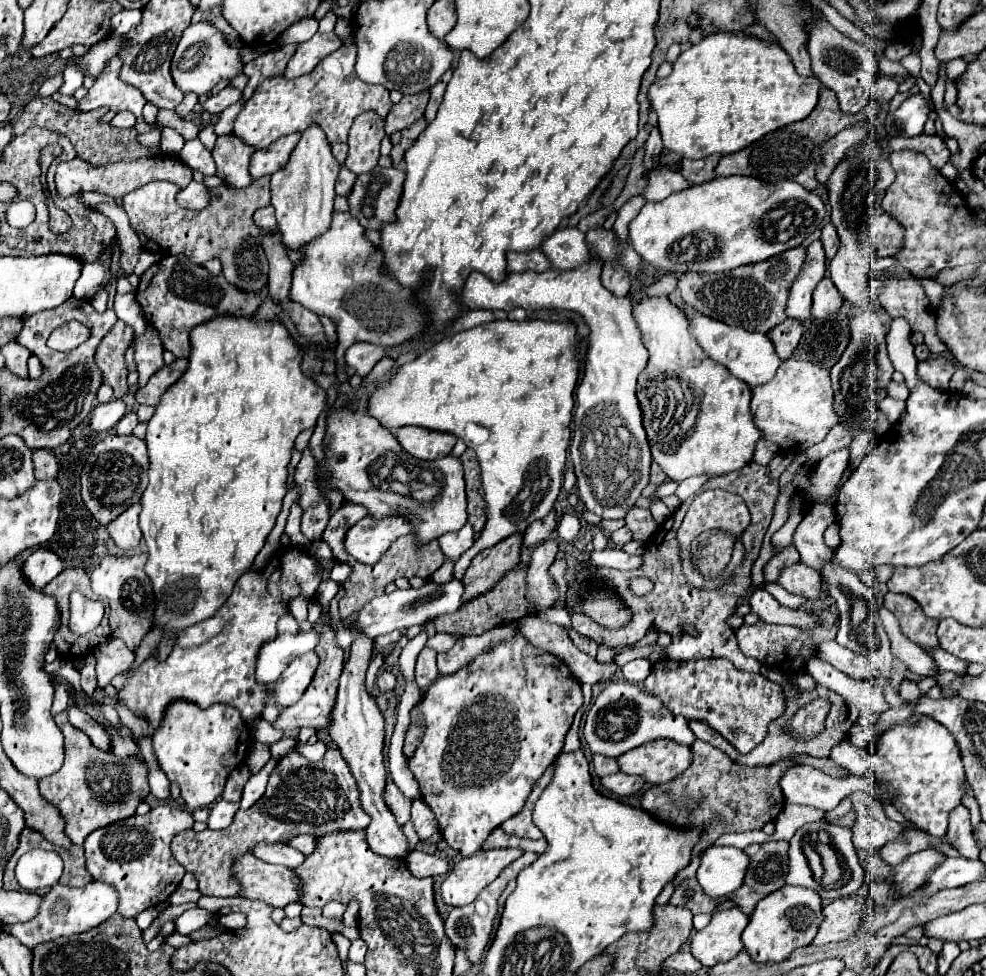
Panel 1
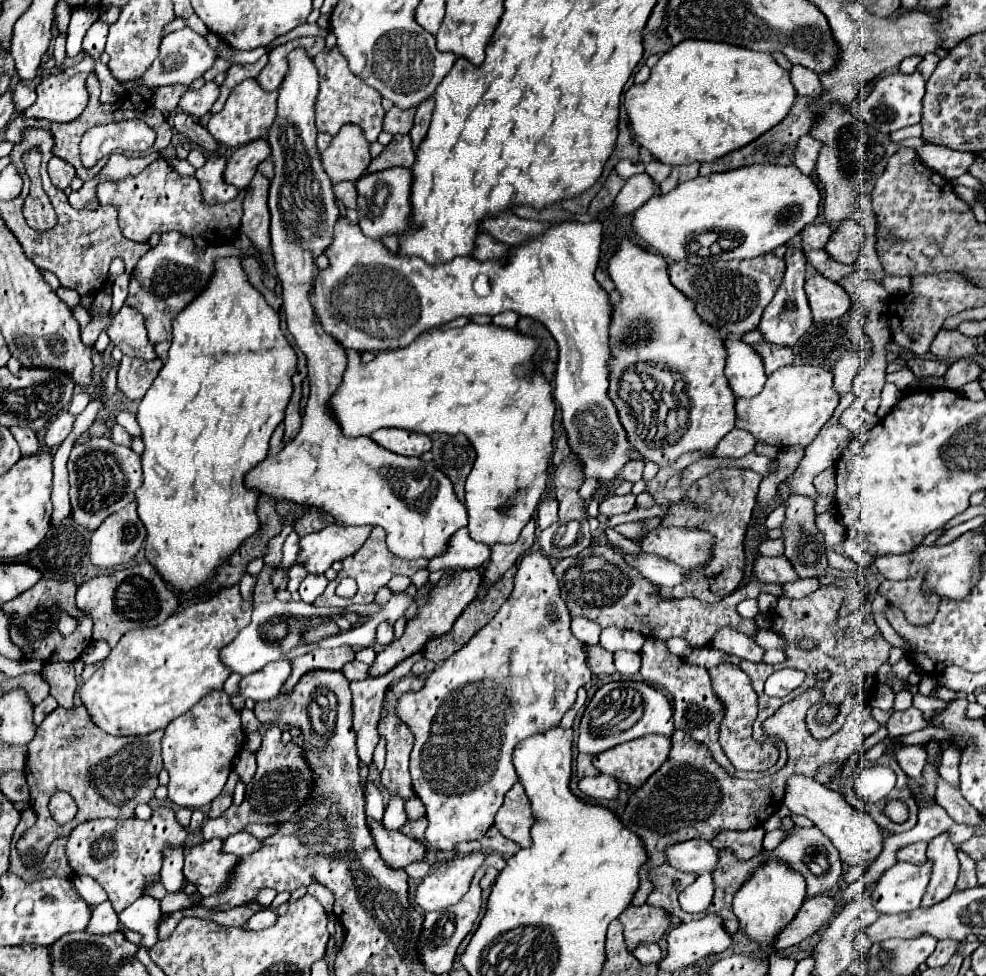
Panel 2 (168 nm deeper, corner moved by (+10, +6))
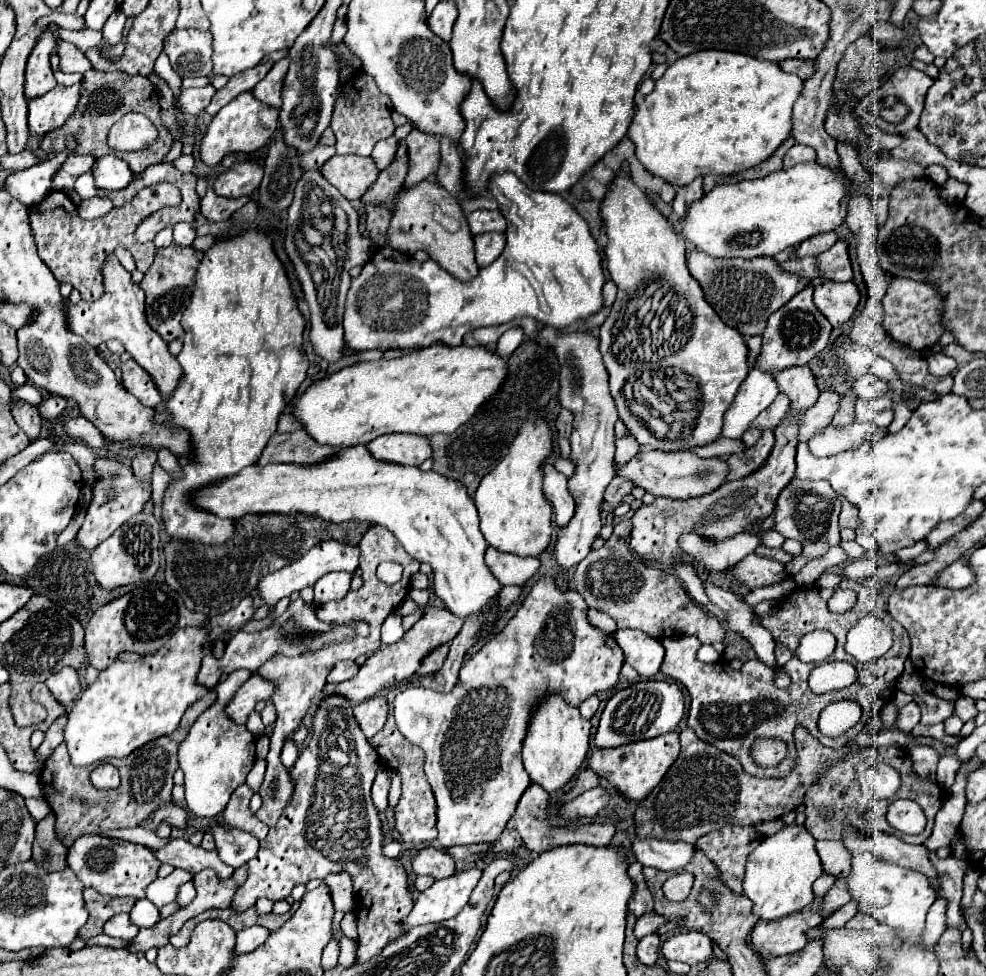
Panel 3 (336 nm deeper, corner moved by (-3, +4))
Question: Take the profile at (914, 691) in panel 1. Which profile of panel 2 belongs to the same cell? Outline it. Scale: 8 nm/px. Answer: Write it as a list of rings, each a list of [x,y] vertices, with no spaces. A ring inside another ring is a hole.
[[[917,692],[917,694],[913,696],[913,706],[919,708],[919,710],[923,712],[925,720],[927,720],[927,716],[933,716],[935,712],[943,710],[943,708],[945,708],[945,702],[939,700],[939,698],[933,698],[933,696],[923,696],[923,694]]]

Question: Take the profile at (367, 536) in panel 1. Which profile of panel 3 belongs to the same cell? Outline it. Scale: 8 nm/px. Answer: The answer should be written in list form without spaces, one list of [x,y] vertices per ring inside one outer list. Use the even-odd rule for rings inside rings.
[[[320,542],[320,546],[308,550],[308,554],[304,554],[304,558],[292,562],[284,570],[266,574],[256,586],[258,596],[264,600],[268,610],[274,610],[276,604],[282,598],[290,598],[292,592],[300,592],[306,586],[314,586],[328,572],[334,572],[334,570],[356,570],[358,568],[358,556],[360,556],[360,548],[358,546],[340,546],[340,542]]]

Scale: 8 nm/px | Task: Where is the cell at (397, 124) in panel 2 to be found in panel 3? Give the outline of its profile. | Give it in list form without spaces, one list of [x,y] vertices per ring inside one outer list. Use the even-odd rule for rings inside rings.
[[[412,130],[406,136],[408,144],[408,176],[406,184],[414,186],[418,182],[436,182],[436,170],[440,166],[440,142],[438,138],[428,138],[428,134],[418,134]]]

